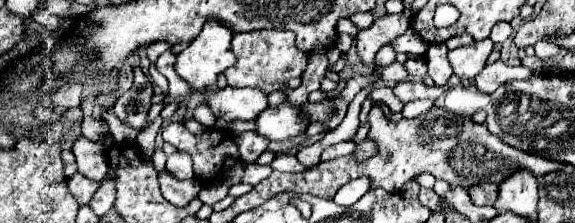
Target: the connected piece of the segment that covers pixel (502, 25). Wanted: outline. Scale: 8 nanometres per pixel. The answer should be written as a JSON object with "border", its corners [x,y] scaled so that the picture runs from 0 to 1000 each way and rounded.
{"border":[[[866,99],[859,126],[856,126],[856,152],[852,152],[852,179],[856,188],[877,188],[883,179],[890,152],[890,117],[883,99]]]}

